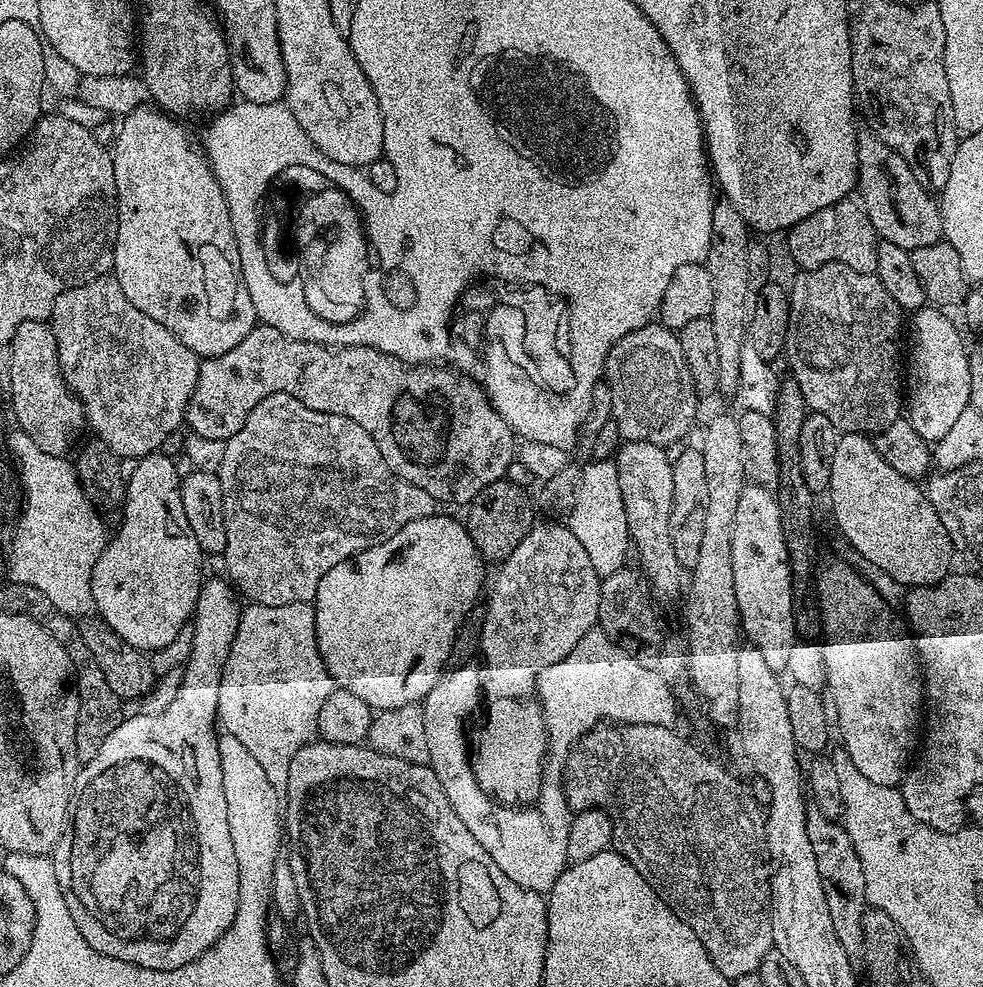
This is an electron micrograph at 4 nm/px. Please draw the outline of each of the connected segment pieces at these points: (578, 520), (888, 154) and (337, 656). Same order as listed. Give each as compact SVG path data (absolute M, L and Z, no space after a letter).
M597 472L591 475L592 488L586 488L586 494L578 494L575 504L568 514L568 525L575 537L584 546L590 562L603 578L614 571L625 567L624 555L630 552L630 537L628 535L628 515L626 514L624 496L616 488L608 486L609 473Z
M857 131L856 134L856 180L858 192L860 188L859 203L863 204L868 217L872 219L872 225L876 228L876 235L881 241L902 246L909 250L913 248L928 248L931 244L937 244L942 238L940 205L934 199L929 189L923 188L910 166L886 143L880 136L879 131Z
M429 514L406 522L400 532L381 544L326 570L314 601L316 641L333 681L340 686L354 686L374 710L420 704L445 671L444 663L456 644L456 631L480 596L484 567L486 561L461 521L459 524L452 516Z

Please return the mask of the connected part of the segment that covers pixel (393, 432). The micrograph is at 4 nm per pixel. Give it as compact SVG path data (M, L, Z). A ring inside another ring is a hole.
M257 323L256 327L250 330L250 334L246 334L246 338L242 338L242 342L238 346L234 346L234 350L230 350L221 356L205 359L201 363L200 377L196 383L196 389L192 391L192 403L188 406L186 420L189 425L192 423L191 431L195 435L227 442L231 436L238 434L238 430L244 425L246 418L254 410L254 406L258 406L258 402L262 402L267 396L275 392L291 392L294 398L298 398L303 404L310 406L314 410L338 414L358 422L358 426L365 428L374 438L374 442L382 454L386 466L390 466L390 470L396 473L396 475L401 476L406 482L418 486L424 493L431 496L433 501L440 503L441 500L444 504L467 506L472 503L473 498L479 492L486 490L486 486L490 486L495 480L502 480L507 477L508 467L518 452L518 440L512 437L514 429L505 422L502 414L491 404L481 385L471 375L465 375L463 376L460 372L451 372L448 366L413 366L403 362L397 356L392 356L388 352L380 352L377 349L367 348L364 345L354 344L344 347L328 347L322 344L315 344L314 342L298 341L287 337L284 333L280 333L273 326Z

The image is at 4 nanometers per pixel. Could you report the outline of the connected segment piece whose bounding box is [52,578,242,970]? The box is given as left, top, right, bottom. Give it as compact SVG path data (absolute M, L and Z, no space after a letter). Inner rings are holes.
M205 579L200 586L198 602L194 613L192 630L192 652L187 663L183 665L184 677L180 680L180 689L176 692L176 700L169 699L160 712L148 713L142 717L124 719L113 733L102 743L101 749L94 758L85 763L80 770L80 779L76 782L76 791L72 797L70 823L66 835L54 849L52 861L58 878L58 886L66 898L66 906L82 938L90 942L94 950L106 954L110 958L118 958L122 962L130 962L134 966L142 966L150 970L178 970L178 966L186 966L194 962L203 952L210 950L222 938L222 934L234 922L234 914L238 910L238 894L240 893L240 871L238 858L234 858L234 842L230 842L230 822L226 818L226 790L222 784L222 762L218 754L220 736L218 735L218 713L220 710L220 683L224 677L224 667L232 649L234 638L238 634L241 597L237 589L227 579Z

